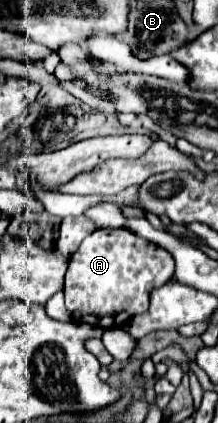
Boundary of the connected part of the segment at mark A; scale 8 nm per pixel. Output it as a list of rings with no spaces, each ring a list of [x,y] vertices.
[[[101,228],[89,234],[79,250],[71,256],[64,279],[65,306],[75,322],[87,322],[99,328],[119,328],[135,314],[147,312],[149,292],[157,286],[163,286],[175,274],[175,264],[169,252],[159,246],[153,246],[149,240],[133,236],[127,228]]]

